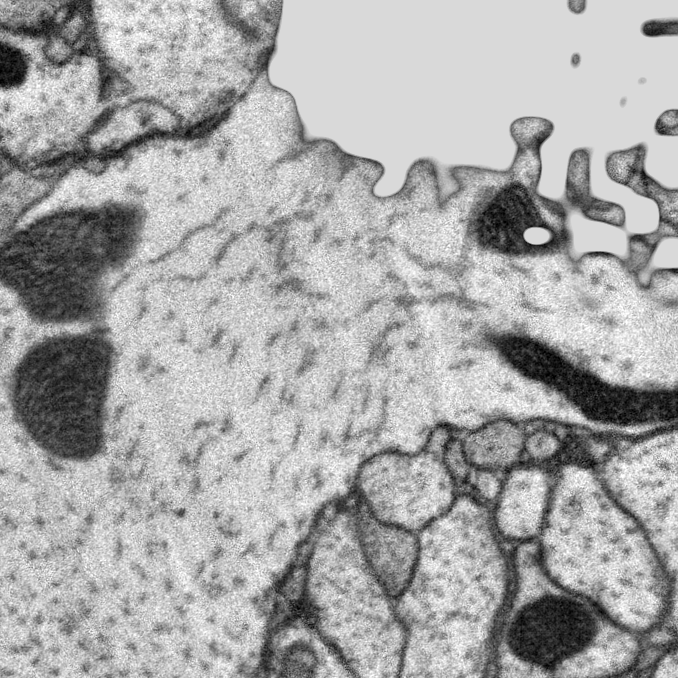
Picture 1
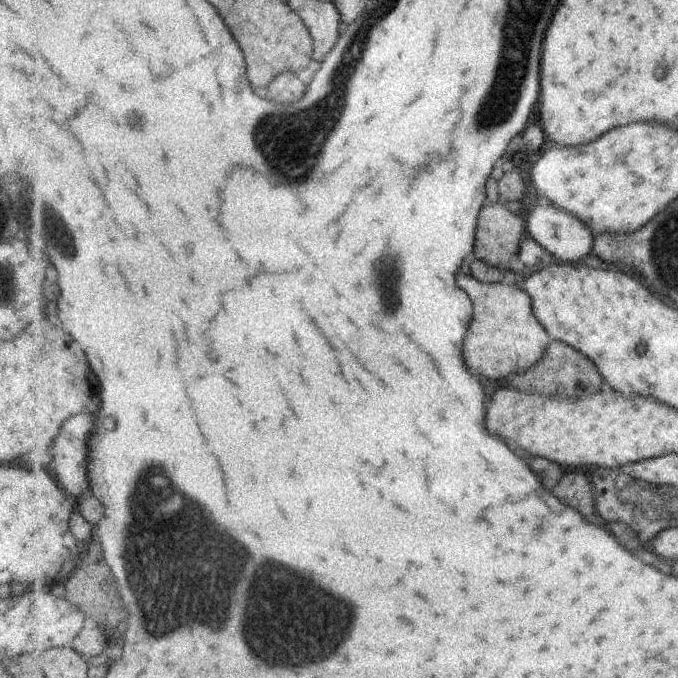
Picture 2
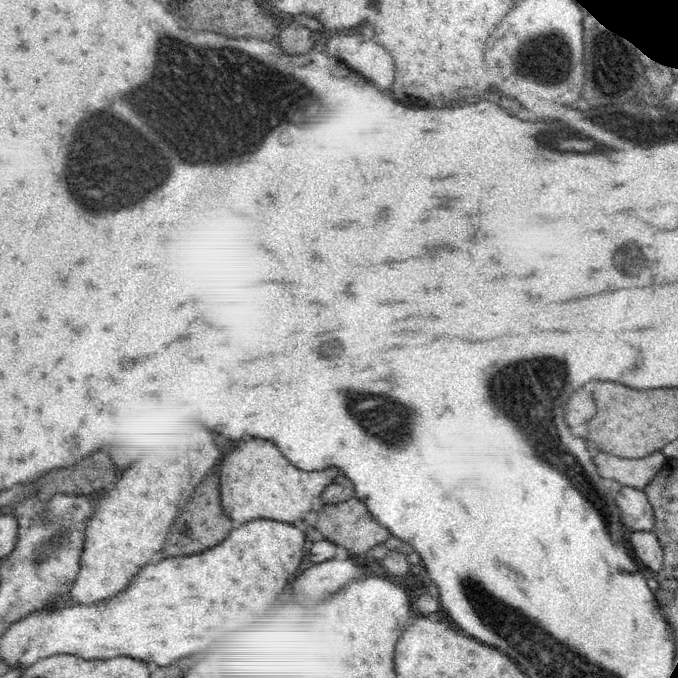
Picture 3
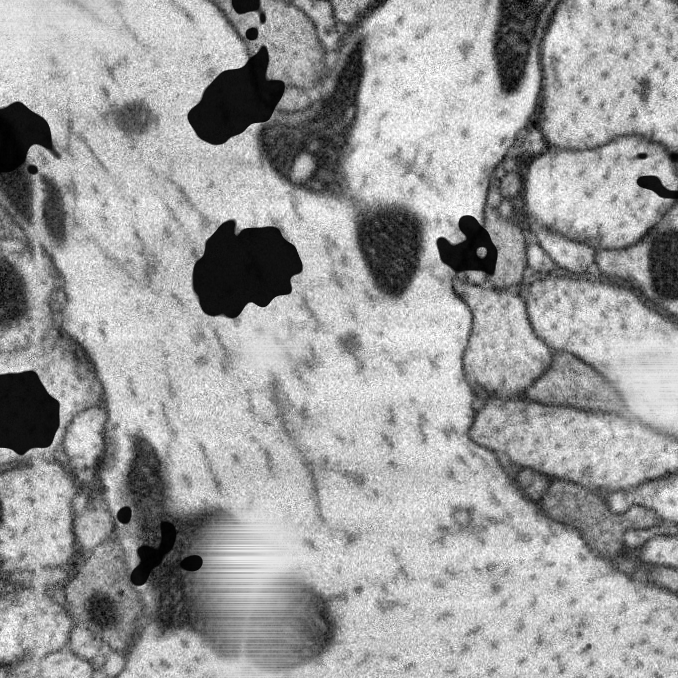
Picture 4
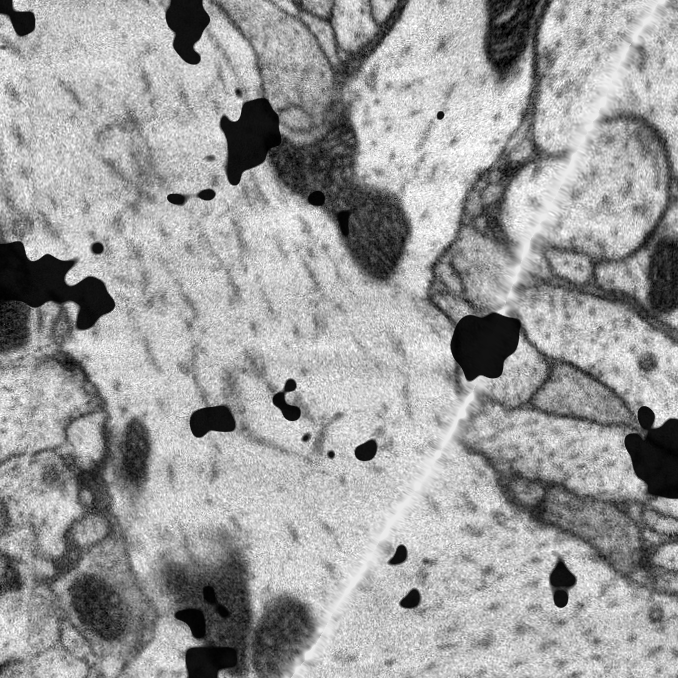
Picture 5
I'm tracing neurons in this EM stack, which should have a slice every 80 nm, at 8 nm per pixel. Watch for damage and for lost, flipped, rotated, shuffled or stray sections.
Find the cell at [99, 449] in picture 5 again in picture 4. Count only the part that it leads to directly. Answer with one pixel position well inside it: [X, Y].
[86, 441]

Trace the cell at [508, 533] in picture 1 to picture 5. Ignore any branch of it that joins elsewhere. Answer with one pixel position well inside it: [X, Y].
[576, 269]

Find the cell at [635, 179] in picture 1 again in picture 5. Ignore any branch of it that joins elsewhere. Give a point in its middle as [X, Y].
[324, 31]

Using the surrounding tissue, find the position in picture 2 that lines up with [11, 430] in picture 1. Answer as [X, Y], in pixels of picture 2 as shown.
[308, 677]

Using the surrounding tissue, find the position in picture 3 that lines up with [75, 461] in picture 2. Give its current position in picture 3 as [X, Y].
[353, 49]

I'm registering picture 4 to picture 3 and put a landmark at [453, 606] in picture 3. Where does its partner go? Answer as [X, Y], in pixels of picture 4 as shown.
[522, 114]

